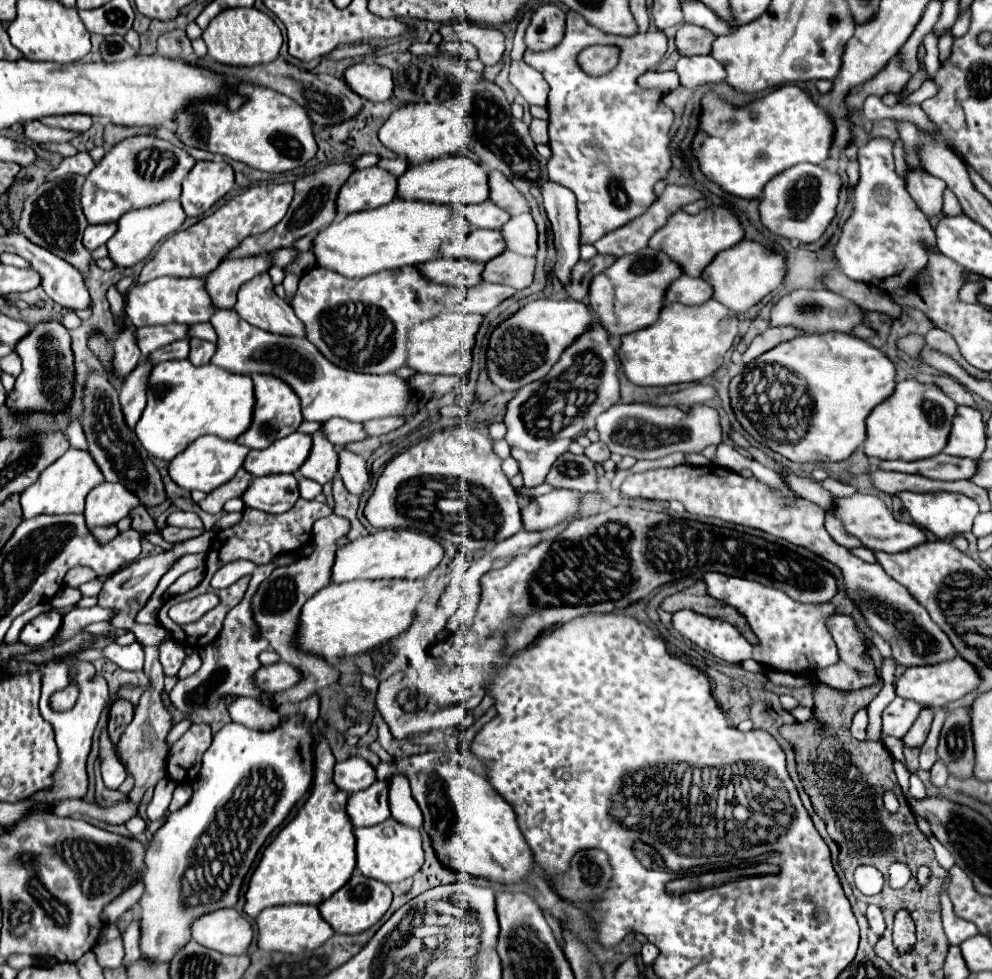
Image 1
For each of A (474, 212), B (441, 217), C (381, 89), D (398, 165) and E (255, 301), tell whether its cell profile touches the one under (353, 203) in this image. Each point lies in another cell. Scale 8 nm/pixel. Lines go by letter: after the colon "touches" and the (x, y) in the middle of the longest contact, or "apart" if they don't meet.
A: apart
B: touches (367, 209)
C: apart
D: touches (387, 170)
E: apart

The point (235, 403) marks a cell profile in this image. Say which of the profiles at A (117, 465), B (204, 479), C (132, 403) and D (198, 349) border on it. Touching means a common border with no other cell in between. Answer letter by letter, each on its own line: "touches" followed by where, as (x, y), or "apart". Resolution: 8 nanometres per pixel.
A: touches (142, 445)
B: touches (201, 436)
C: touches (146, 396)
D: touches (197, 365)

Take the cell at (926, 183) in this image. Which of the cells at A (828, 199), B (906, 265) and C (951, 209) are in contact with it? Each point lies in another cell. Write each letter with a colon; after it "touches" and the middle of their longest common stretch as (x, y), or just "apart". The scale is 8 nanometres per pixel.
A: apart
B: touches (914, 201)
C: touches (942, 200)

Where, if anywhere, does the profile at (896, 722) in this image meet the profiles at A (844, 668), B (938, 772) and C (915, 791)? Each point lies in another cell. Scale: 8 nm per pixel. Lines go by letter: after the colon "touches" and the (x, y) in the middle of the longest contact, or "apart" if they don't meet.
A: apart
B: apart
C: apart

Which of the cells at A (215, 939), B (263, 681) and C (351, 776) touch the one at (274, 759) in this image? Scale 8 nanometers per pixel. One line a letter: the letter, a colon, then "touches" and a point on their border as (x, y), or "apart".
A: touches (203, 915)
B: apart
C: apart

